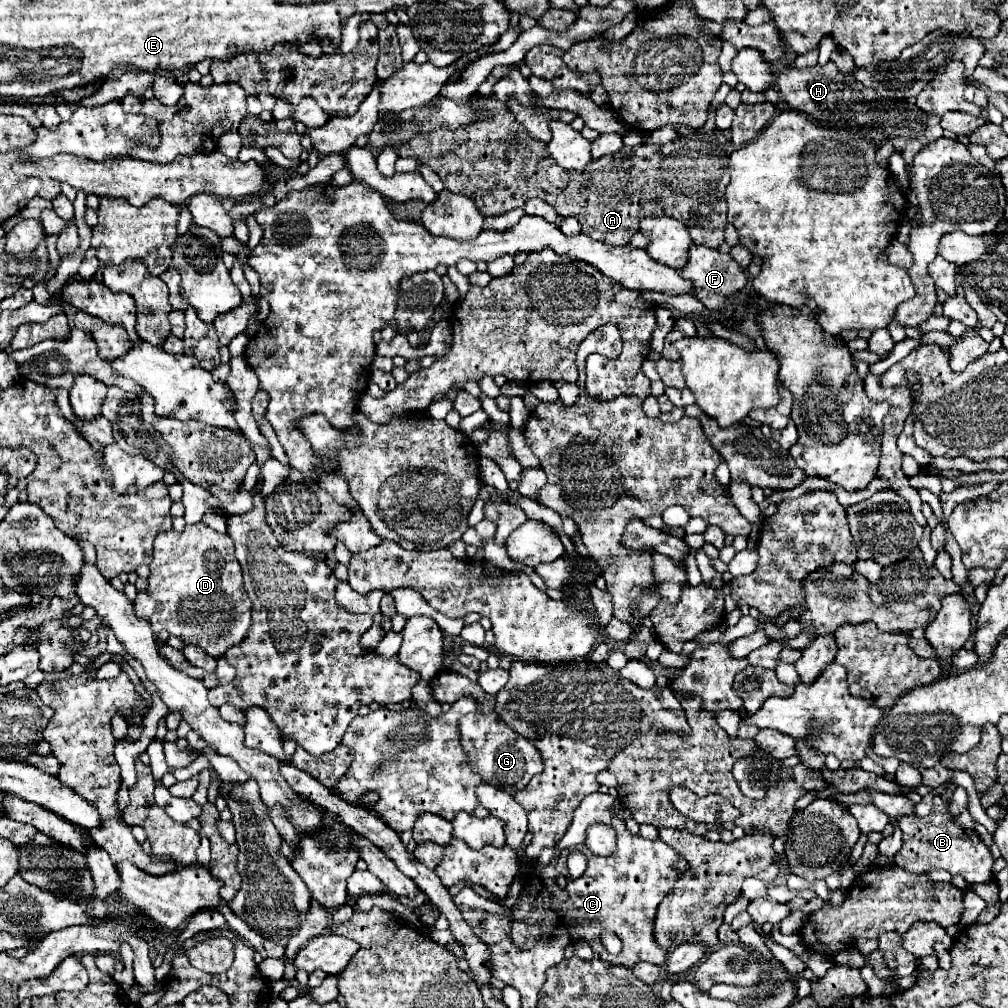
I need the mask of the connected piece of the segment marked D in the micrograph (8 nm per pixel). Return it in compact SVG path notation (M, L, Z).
M204 522L192 526L188 524L180 534L176 530L170 530L156 536L148 588L144 592L138 592L132 604L136 616L140 620L146 620L152 626L152 632L158 634L162 630L168 630L170 634L182 638L186 646L200 646L210 656L222 656L230 646L238 644L246 636L252 616L252 602L244 592L240 562L234 556L232 538L208 528Z

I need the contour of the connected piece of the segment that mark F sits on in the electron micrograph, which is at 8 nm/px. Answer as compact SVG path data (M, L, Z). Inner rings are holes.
M694 244L688 254L688 264L680 270L680 274L694 282L694 296L710 310L722 310L726 306L726 298L746 286L744 270L734 262L734 258L708 246Z

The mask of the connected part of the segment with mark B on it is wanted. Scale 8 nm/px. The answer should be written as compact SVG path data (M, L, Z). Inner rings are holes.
M940 796L934 798L932 812L928 818L922 820L916 816L900 816L898 824L902 828L904 844L894 856L896 866L902 866L914 874L942 868L942 870L948 870L952 876L960 874L970 884L992 880L994 860L990 856L990 850L980 842L974 830L964 830L958 824L954 824L952 814L948 812L948 806L942 802Z

